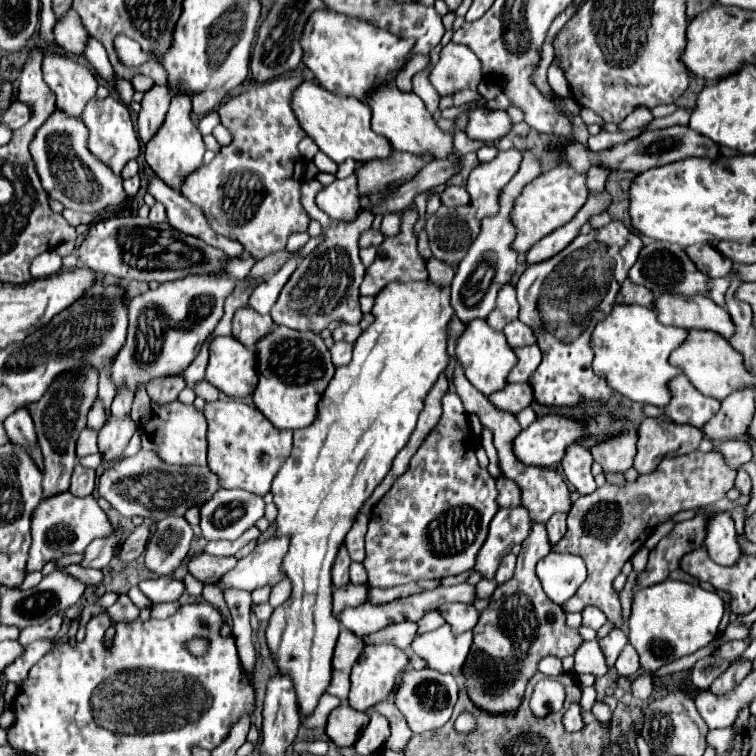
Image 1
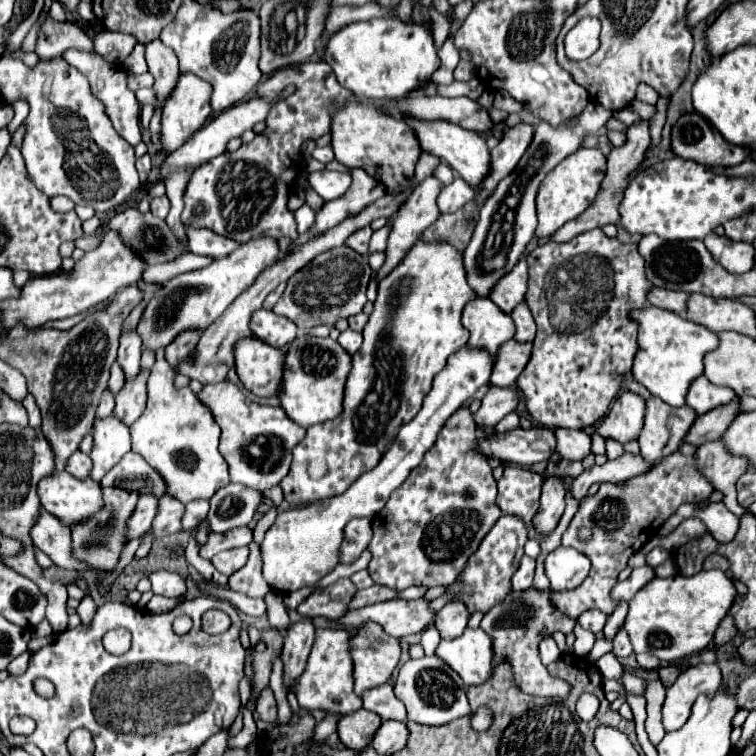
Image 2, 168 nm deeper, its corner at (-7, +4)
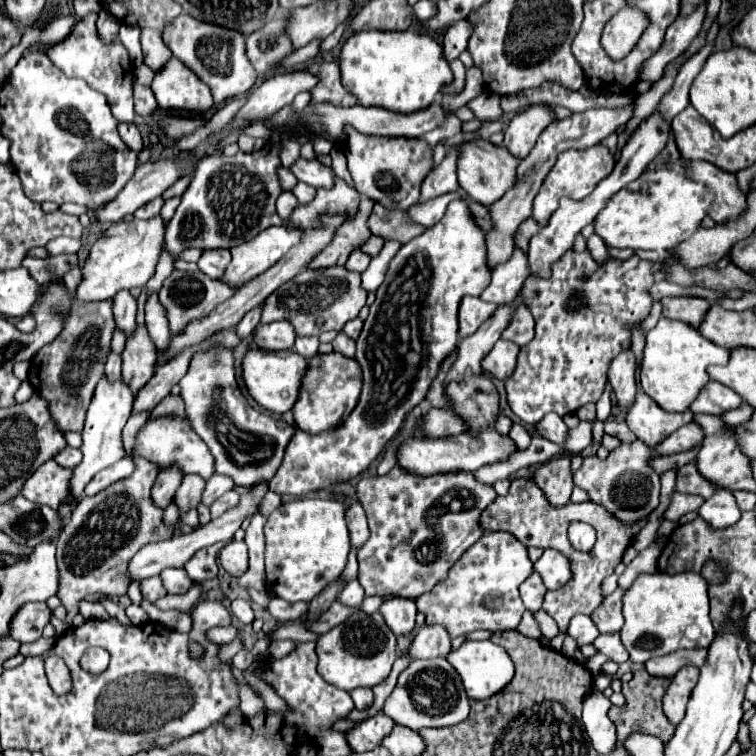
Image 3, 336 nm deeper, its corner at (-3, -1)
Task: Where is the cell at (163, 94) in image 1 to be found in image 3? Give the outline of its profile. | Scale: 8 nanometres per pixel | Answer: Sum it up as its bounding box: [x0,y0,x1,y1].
[140,29,172,71]

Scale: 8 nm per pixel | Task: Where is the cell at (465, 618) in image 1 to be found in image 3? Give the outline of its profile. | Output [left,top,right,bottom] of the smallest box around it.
[406,625,450,659]

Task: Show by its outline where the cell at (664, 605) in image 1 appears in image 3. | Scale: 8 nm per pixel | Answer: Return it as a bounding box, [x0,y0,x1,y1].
[620,573,714,663]

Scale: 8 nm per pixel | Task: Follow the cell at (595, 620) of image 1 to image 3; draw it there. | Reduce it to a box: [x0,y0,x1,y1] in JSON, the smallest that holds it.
[568,615,600,645]

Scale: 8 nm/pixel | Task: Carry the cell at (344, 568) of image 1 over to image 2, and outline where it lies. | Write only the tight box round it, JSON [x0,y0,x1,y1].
[340,518,372,564]

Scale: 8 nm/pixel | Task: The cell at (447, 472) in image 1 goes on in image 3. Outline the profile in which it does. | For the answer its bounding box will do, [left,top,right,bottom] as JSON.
[356,467,496,599]

